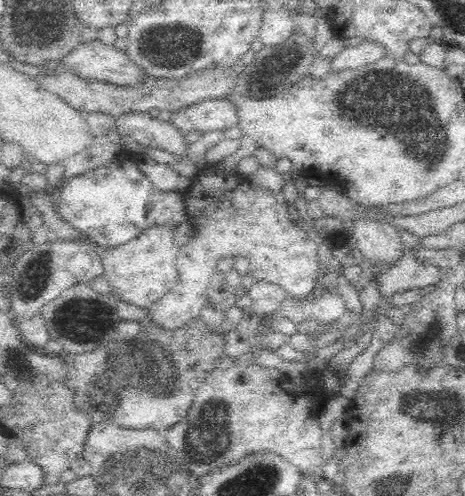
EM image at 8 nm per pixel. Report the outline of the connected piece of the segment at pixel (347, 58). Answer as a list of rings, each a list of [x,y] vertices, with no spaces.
[[[372,41],[356,44],[352,48],[344,48],[340,54],[329,59],[328,64],[332,72],[340,72],[344,69],[355,69],[372,61],[386,56],[384,49]]]

